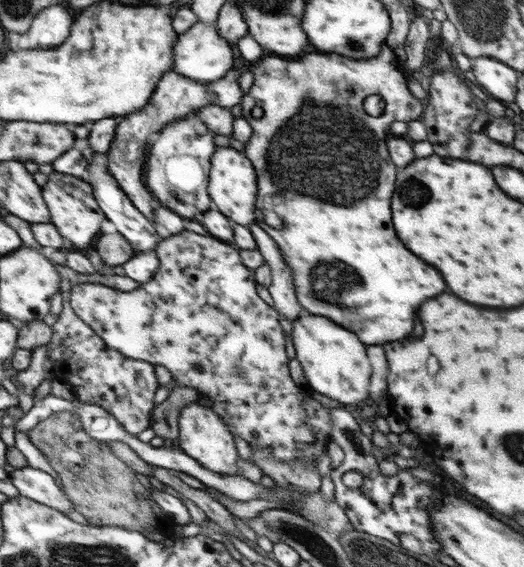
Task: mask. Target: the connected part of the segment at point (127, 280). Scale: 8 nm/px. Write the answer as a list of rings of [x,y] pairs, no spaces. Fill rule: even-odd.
[[[66,264],[58,265],[62,274],[62,301],[63,309],[57,315],[53,326],[53,340],[47,344],[51,361],[56,370],[55,377],[71,387],[78,401],[93,403],[107,409],[124,426],[124,429],[133,435],[139,435],[151,426],[151,413],[153,413],[153,399],[159,389],[159,379],[156,373],[156,365],[148,361],[136,360],[107,345],[107,342],[91,327],[82,317],[75,312],[71,305],[70,297],[75,285],[83,283],[97,283],[111,286],[113,289],[124,290],[125,293],[133,291],[141,283],[131,277],[105,274],[77,273],[75,269]]]

